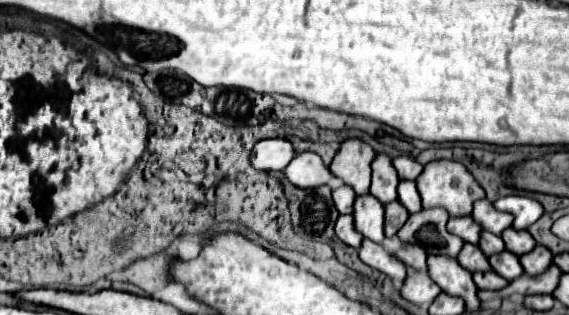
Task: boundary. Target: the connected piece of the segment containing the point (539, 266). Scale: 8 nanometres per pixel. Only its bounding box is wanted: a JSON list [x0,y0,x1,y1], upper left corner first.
[520,244,552,276]

